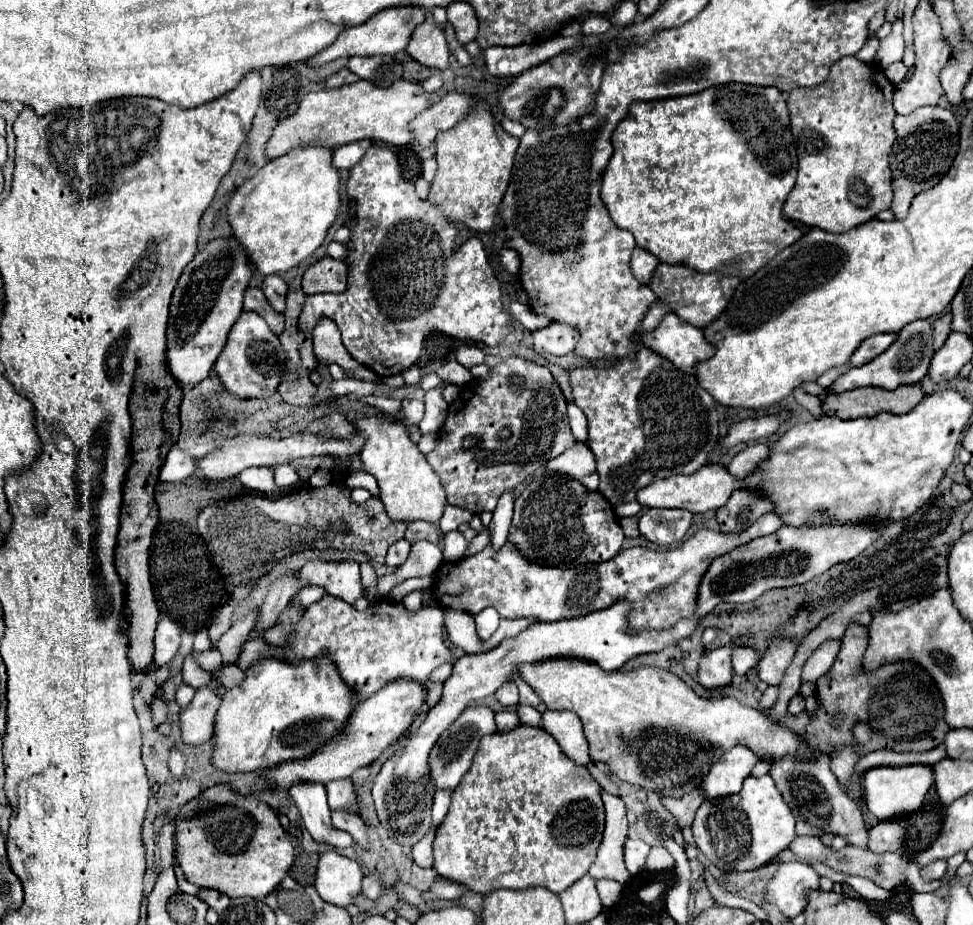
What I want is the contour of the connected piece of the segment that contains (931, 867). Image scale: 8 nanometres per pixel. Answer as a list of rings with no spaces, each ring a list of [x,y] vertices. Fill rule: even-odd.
[[[935,860],[935,862],[927,864],[927,866],[923,866],[919,874],[921,874],[921,878],[925,882],[931,882],[931,880],[939,880],[945,874],[945,870],[947,870],[947,862],[945,860]]]

